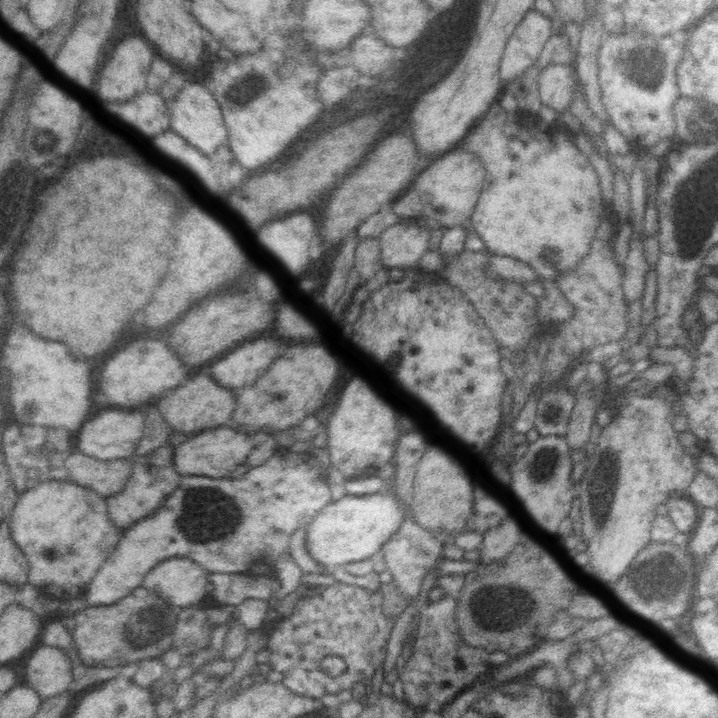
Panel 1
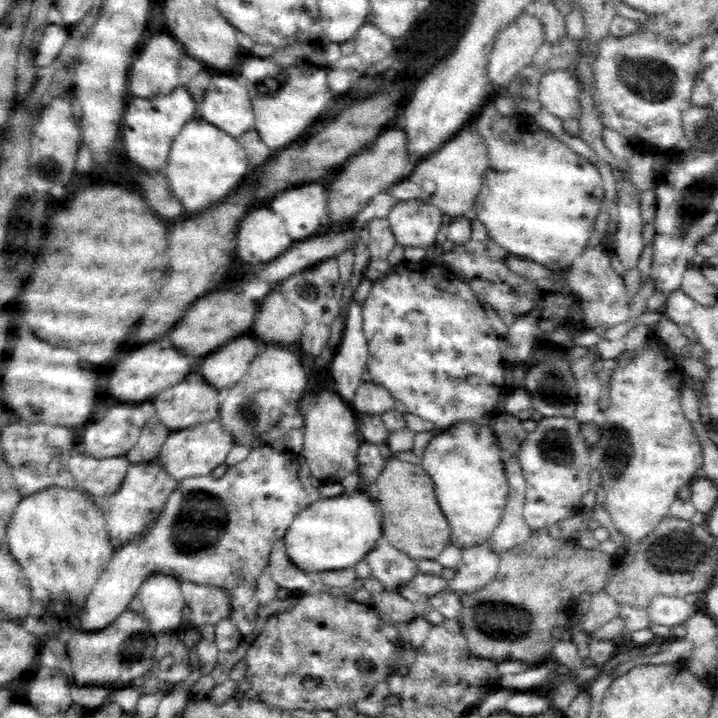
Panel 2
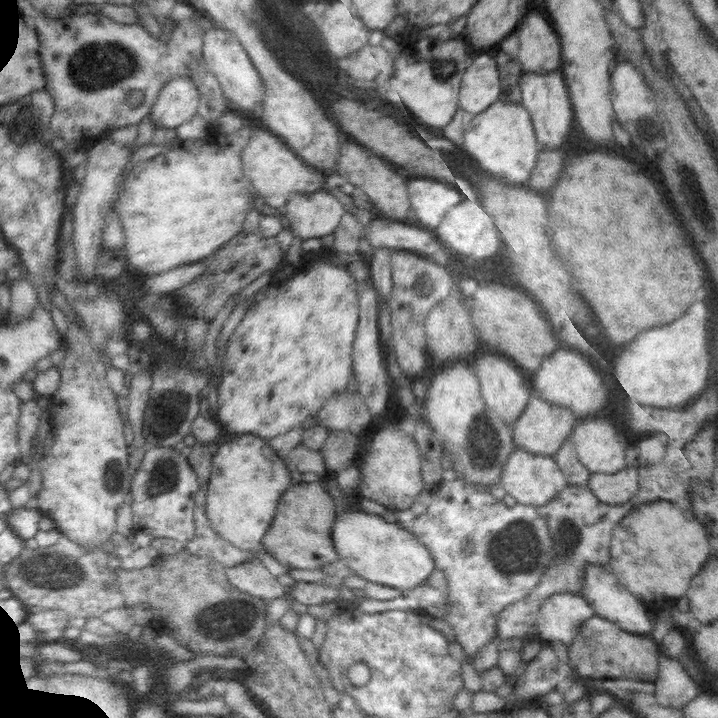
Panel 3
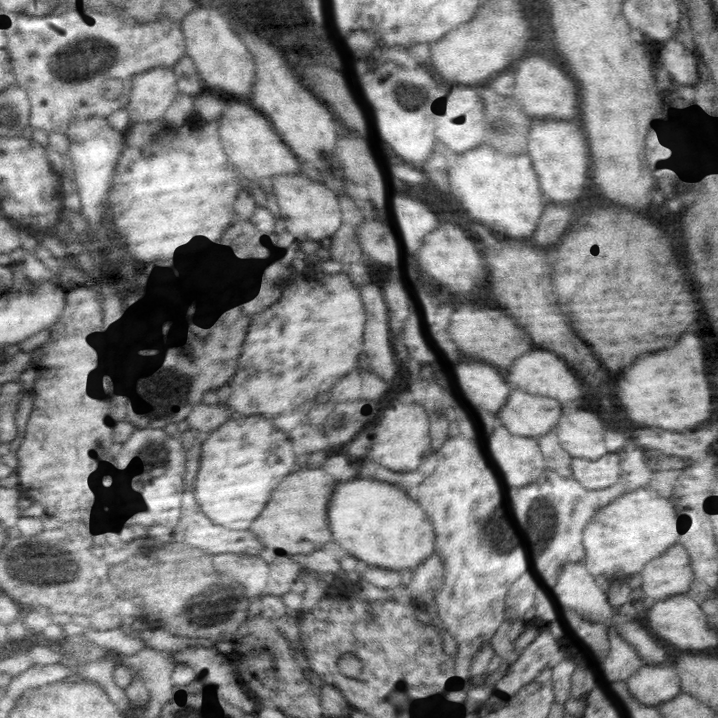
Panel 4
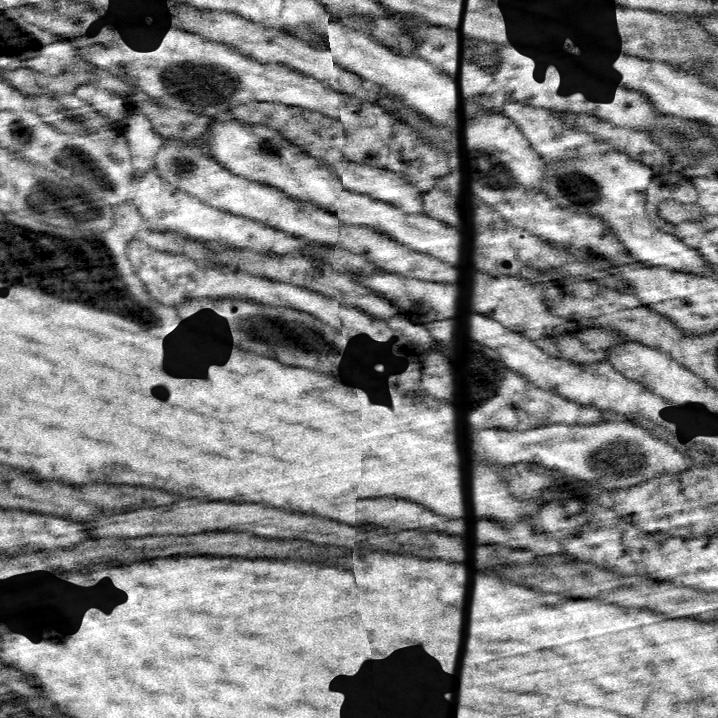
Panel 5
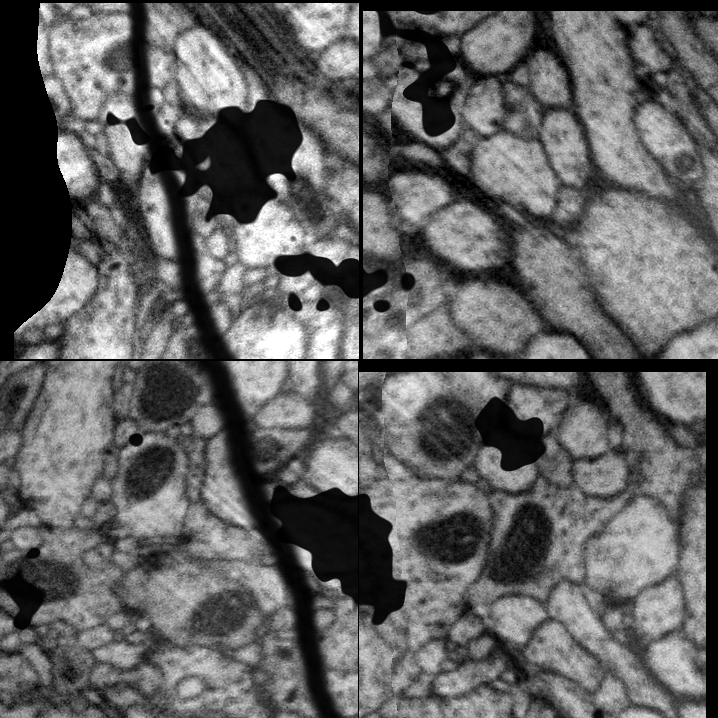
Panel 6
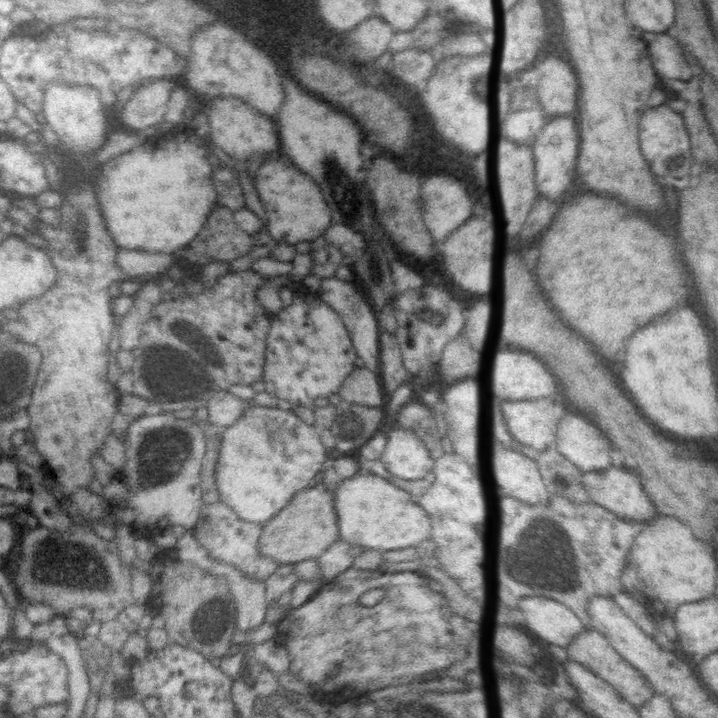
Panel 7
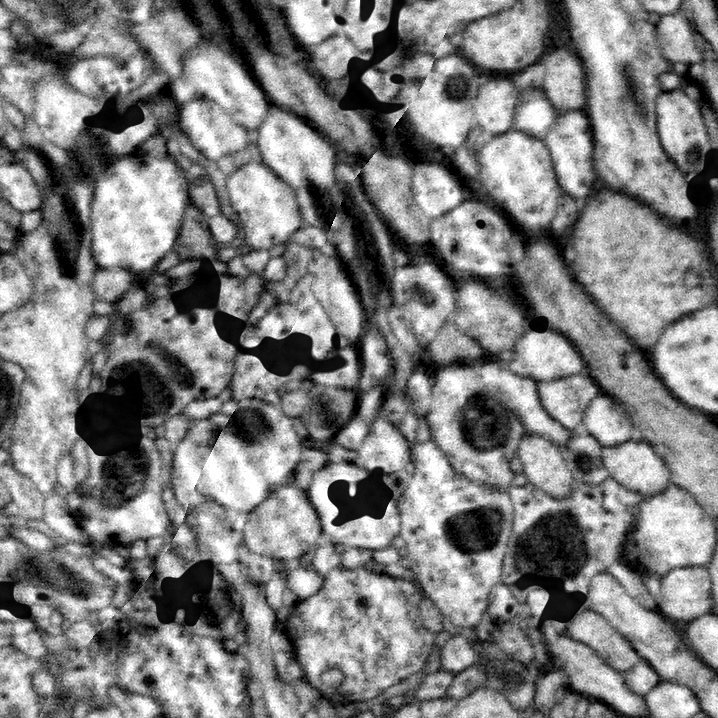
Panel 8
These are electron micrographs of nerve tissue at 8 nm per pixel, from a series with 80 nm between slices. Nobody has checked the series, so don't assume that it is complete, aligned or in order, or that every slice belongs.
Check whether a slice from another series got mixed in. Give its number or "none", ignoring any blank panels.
5

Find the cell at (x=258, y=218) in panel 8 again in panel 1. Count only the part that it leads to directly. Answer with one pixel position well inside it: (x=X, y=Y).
(x=401, y=245)

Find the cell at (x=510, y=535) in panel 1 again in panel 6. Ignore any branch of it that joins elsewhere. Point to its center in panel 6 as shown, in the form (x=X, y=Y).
(x=267, y=582)

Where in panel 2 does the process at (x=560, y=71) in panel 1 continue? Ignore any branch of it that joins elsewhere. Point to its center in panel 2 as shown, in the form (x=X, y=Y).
(x=558, y=92)

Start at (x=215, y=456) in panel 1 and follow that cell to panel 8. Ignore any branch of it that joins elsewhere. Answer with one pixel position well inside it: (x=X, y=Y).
(x=543, y=463)

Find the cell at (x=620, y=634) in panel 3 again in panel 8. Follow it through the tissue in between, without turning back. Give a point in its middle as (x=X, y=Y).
(x=587, y=626)

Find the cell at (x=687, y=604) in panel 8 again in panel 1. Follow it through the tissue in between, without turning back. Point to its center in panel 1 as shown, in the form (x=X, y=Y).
(x=1, y=560)

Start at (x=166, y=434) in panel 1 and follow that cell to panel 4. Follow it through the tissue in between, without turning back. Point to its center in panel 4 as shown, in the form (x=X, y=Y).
(x=556, y=459)

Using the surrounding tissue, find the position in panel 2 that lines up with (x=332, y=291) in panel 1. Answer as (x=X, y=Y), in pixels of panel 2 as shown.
(x=345, y=255)

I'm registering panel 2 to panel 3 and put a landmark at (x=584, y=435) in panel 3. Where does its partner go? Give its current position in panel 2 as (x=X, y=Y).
(x=132, y=416)

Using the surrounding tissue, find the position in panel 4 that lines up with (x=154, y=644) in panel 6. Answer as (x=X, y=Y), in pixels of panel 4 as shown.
(x=152, y=630)

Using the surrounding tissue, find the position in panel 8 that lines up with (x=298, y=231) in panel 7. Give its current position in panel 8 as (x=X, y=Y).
(x=275, y=238)

